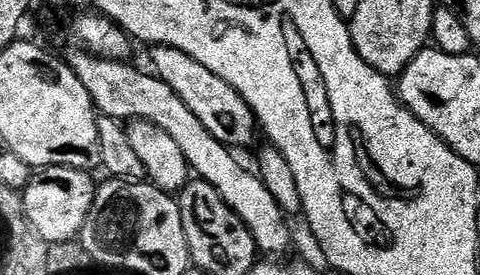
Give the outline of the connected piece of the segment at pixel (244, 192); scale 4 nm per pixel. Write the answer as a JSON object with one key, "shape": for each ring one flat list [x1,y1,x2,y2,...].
{"shape":[[77,51,68,57,70,70,88,87,88,93,94,100,94,108,102,117,110,117,114,121,129,123,131,121,147,121,166,131,172,139,176,139,180,151,184,151,184,159,190,164,191,170,201,180,207,181,244,221,252,239,258,245,262,255,278,255,290,245,290,229,286,226,287,214,272,199,272,191,263,183,257,172,245,169,237,161,235,154,227,146,214,138,212,131,184,107,184,99,168,87,168,83,158,80,153,72,145,73,142,69,130,65,126,61,103,61,89,51]]}

